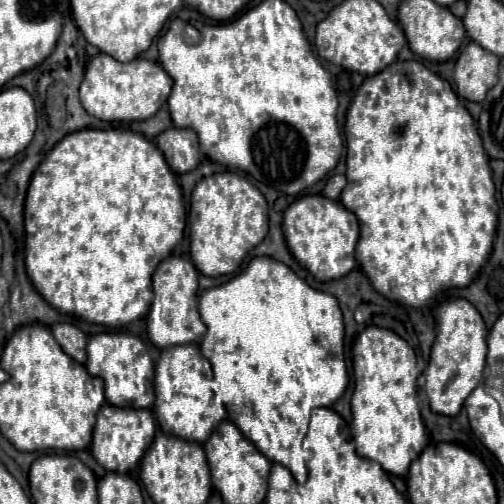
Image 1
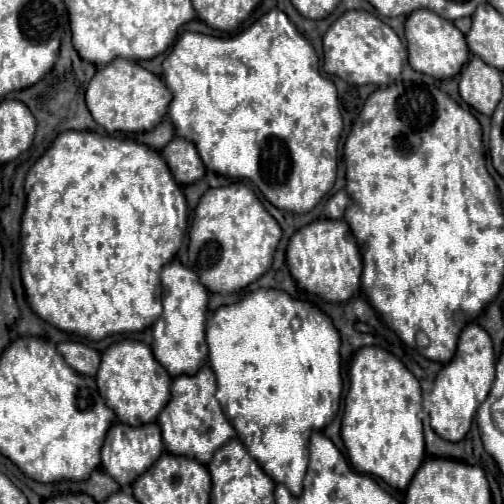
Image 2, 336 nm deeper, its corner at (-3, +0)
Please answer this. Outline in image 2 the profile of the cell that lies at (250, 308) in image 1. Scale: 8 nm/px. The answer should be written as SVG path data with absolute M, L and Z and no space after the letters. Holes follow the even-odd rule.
M259 288L241 302L221 306L213 314L207 322L207 346L225 418L229 418L239 440L265 474L273 482L285 484L293 496L299 496L309 464L309 436L313 430L323 430L335 418L341 402L341 336L331 318L313 304L291 298L287 292Z

